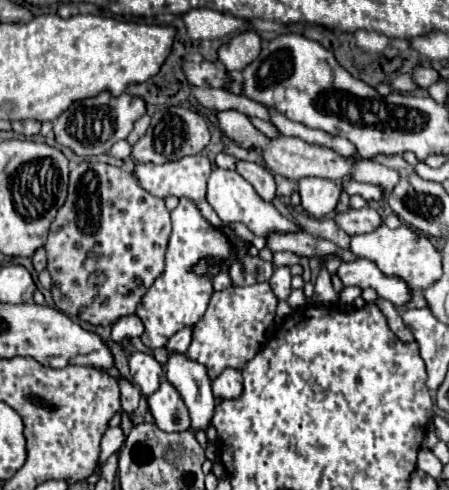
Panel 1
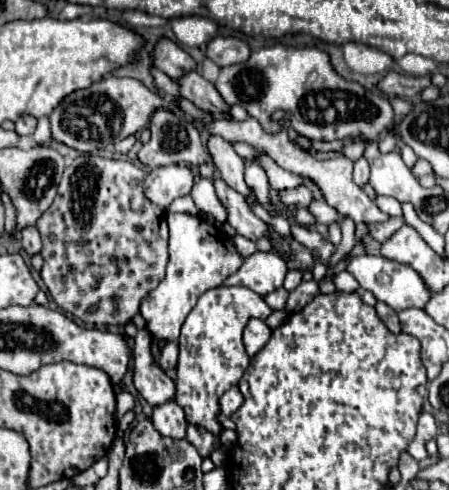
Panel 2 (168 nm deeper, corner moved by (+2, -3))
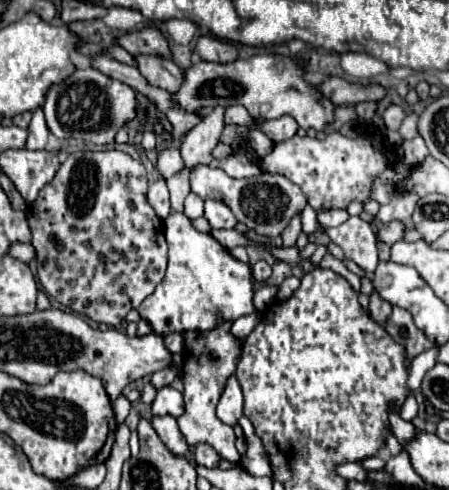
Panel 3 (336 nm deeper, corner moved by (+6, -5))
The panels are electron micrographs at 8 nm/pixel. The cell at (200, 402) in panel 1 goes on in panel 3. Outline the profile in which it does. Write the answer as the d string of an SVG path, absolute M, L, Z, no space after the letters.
M206 443L194 445L194 447L192 447L192 453L194 453L194 459L196 459L196 465L204 465L204 467L208 467L208 469L216 467L218 461L220 461L218 453L216 453L210 445L206 445Z

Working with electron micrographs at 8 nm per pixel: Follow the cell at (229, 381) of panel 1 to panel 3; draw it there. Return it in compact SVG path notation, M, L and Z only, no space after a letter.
M232 375L218 403L218 419L226 425L236 425L240 417L242 417L242 389L236 377Z

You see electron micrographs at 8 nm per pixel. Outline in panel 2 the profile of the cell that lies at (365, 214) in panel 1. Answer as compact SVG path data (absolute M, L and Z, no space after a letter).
M390 217L386 223L368 225L368 229L370 229L370 235L372 235L376 241L384 243L384 241L386 241L390 235L394 235L402 225L404 225L404 219L402 219L402 217Z

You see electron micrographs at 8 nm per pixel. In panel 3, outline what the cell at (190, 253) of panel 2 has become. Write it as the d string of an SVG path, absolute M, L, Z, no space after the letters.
M170 213L164 219L164 233L168 241L168 269L162 283L156 287L156 291L142 301L138 307L138 313L142 319L150 323L154 333L168 335L168 333L180 333L182 329L196 329L206 331L212 329L220 321L234 321L242 315L250 315L256 311L254 307L254 289L252 289L252 277L250 267L240 263L230 255L230 251L220 245L210 233L200 233L192 227L192 221L184 213Z

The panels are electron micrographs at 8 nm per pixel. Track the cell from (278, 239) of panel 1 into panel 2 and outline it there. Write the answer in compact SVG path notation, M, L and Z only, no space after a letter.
M222 179L214 181L214 187L216 187L218 201L228 213L228 225L234 227L236 233L252 241L258 241L262 235L268 237L268 225L252 213L252 209L244 201L244 195L238 195L238 191L228 187Z

